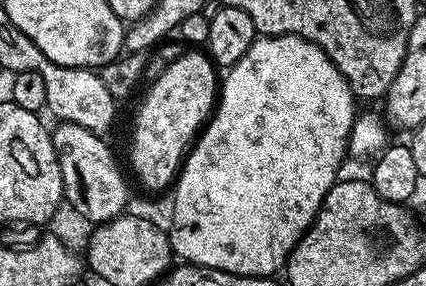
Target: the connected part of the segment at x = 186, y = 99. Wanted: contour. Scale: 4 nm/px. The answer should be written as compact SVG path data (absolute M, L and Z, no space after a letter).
M185 50L148 87L129 132L129 164L143 187L161 194L176 181L195 137L214 111L219 99L219 72L204 51Z

